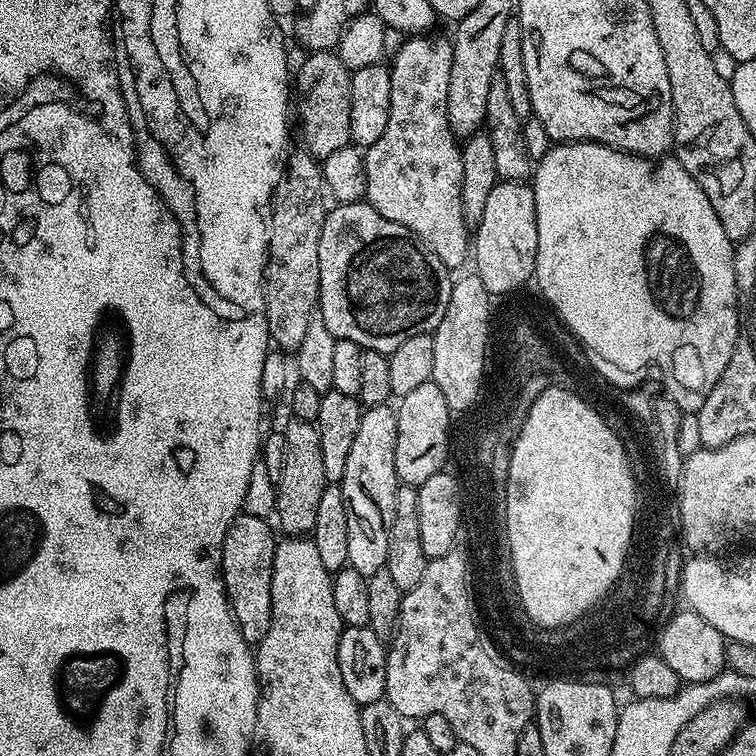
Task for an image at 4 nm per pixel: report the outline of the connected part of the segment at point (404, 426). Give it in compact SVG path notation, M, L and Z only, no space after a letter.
M430 379L410 390L410 394L399 397L398 404L400 408L395 409L398 422L398 438L394 446L396 478L401 484L419 486L426 482L426 478L436 474L436 468L441 467L441 461L444 460L448 425L446 398L442 398L442 390L438 390L438 386Z

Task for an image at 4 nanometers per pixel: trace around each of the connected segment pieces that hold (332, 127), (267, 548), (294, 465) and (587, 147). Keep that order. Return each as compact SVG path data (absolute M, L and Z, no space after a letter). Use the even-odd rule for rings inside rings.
M335 51L312 52L300 64L300 73L294 76L294 92L300 95L300 124L304 127L303 147L317 158L334 154L334 150L349 147L350 86L352 73Z
M247 514L235 516L232 520L232 524L226 530L226 538L224 539L224 545L222 546L222 566L220 567L220 574L224 578L224 589L228 595L228 605L232 607L232 617L236 620L236 625L242 634L242 638L250 646L259 645L260 640L266 638L266 630L270 630L270 622L272 621L272 595L270 594L270 586L272 585L272 575L274 574L274 550L276 549L278 536L274 531L274 528L274 533L272 533L272 528L268 523L269 521L263 516L250 516Z
M289 419L289 424L282 428L286 442L285 464L282 466L280 479L276 486L275 519L280 519L281 533L289 536L302 536L311 533L314 518L318 514L318 501L322 499L322 490L328 483L326 470L322 470L322 442L320 432L311 420Z
M560 142L549 148L535 165L530 183L538 222L538 254L534 281L544 284L544 293L552 299L554 306L560 308L562 315L568 316L568 324L578 333L578 338L586 341L590 351L596 348L603 356L635 366L653 364L664 375L662 384L673 403L684 410L695 409L707 398L710 390L714 390L718 378L722 378L722 370L726 370L734 354L736 340L740 336L734 242L726 238L726 230L722 230L722 222L718 222L718 214L714 206L710 206L710 198L702 194L702 186L698 186L696 179L675 158L660 158L653 163L651 159L633 156L631 152L618 152L605 144L587 142Z

